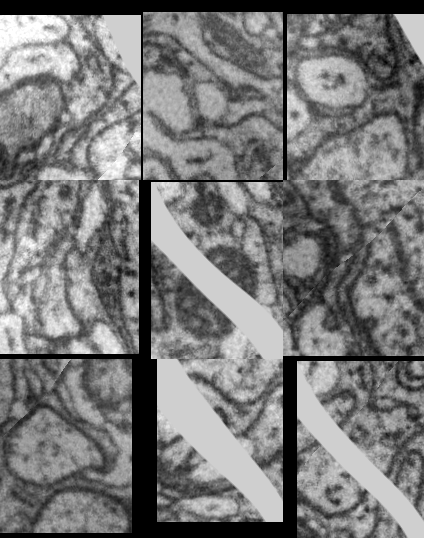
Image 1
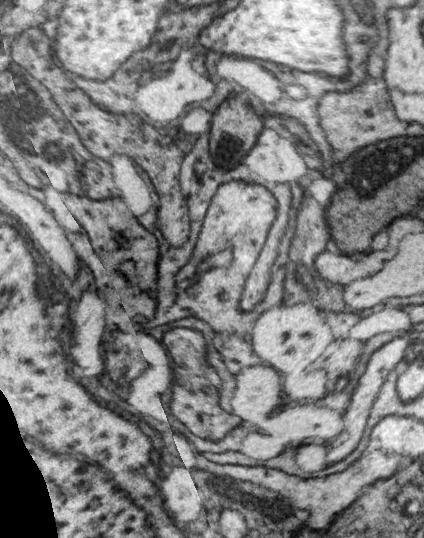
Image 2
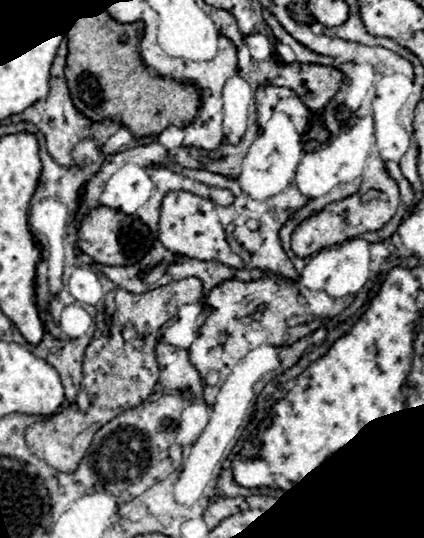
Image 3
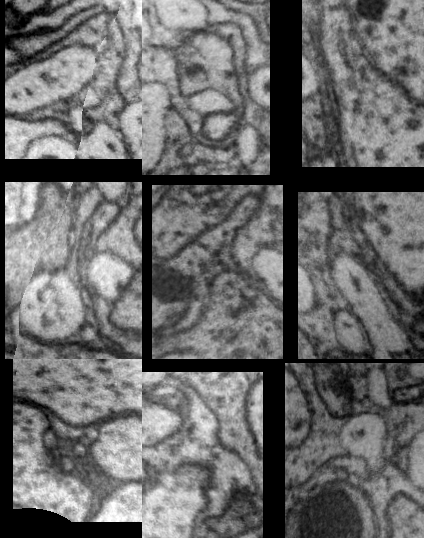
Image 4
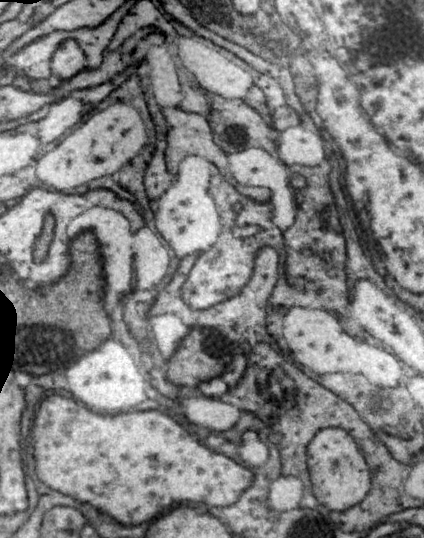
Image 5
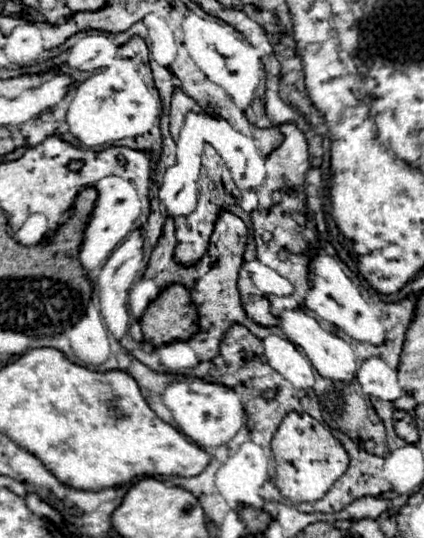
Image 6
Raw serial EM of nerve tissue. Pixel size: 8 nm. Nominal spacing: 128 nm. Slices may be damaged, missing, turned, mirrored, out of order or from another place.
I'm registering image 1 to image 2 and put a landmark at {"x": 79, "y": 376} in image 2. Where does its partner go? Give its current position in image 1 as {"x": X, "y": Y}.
{"x": 103, "y": 195}

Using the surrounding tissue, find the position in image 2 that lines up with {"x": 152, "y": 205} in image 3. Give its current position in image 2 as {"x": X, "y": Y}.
{"x": 257, "y": 185}

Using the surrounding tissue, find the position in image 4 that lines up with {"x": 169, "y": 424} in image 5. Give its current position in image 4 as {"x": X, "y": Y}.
{"x": 116, "y": 356}

